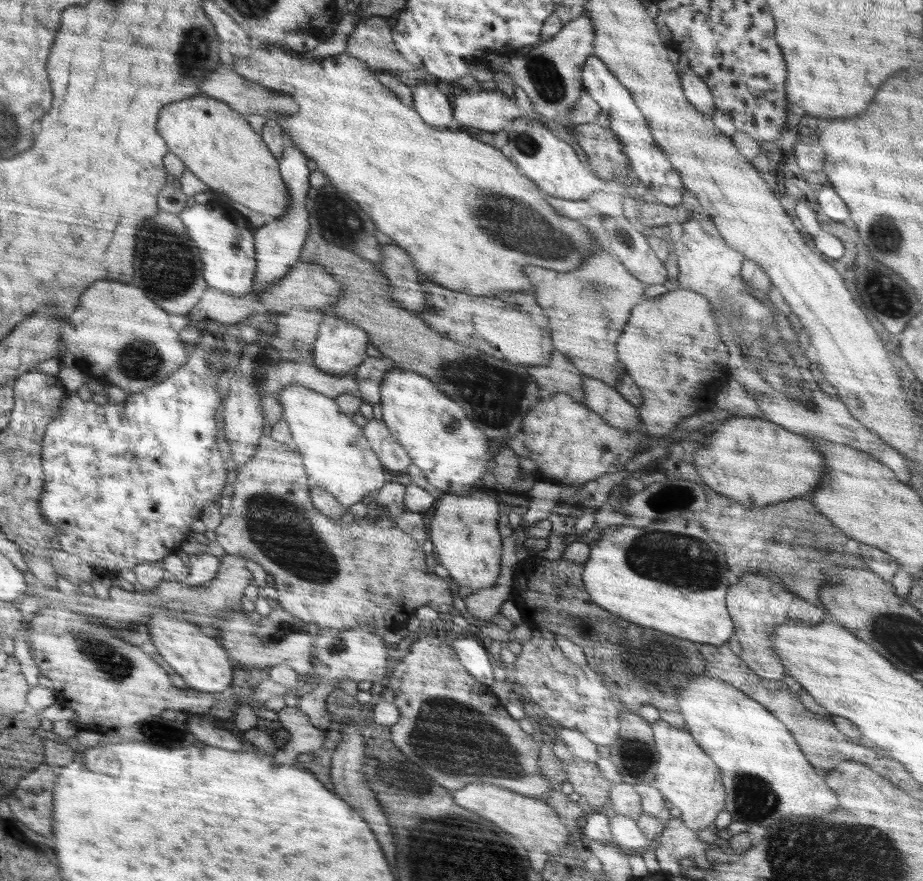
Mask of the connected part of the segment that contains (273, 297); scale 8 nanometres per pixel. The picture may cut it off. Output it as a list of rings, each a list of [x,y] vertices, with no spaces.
[[[302,263],[292,266],[288,274],[282,275],[273,285],[259,292],[258,300],[269,309],[270,312],[288,313],[293,309],[308,309],[320,311],[328,305],[334,305],[343,296],[343,286],[335,281],[335,278],[324,266],[314,263]]]

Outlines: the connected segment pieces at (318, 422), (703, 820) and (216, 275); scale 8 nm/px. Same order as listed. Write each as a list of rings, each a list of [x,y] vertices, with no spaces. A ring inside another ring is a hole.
[[[291,384],[279,390],[277,399],[281,406],[281,419],[288,424],[292,434],[291,446],[296,446],[294,449],[302,455],[310,488],[318,486],[334,494],[341,505],[350,507],[362,501],[364,496],[374,494],[387,483],[390,478],[389,472],[383,468],[380,459],[374,454],[363,429],[352,420],[351,416],[339,409],[335,399],[299,384]]]
[[[664,721],[651,723],[651,727],[659,756],[654,786],[663,794],[664,799],[668,799],[674,808],[680,810],[681,819],[688,828],[695,831],[706,826],[713,828],[716,816],[726,808],[726,791],[720,768],[698,748],[688,732]]]
[[[210,204],[187,206],[178,215],[187,228],[188,236],[199,248],[202,276],[206,284],[210,288],[236,296],[252,293],[257,267],[254,240],[256,227],[237,211],[230,209],[222,214],[216,206]]]

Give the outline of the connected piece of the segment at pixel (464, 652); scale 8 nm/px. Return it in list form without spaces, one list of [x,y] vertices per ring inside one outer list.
[[[465,633],[458,634],[453,641],[453,649],[461,665],[478,681],[491,685],[494,681],[495,664],[489,658],[487,650],[480,645],[476,636]]]

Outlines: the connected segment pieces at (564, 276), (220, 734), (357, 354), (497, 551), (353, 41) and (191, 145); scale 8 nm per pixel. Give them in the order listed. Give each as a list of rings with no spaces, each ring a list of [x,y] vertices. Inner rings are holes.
[[[601,239],[581,266],[558,272],[526,265],[522,271],[533,286],[537,305],[552,326],[551,341],[555,350],[569,358],[584,375],[614,387],[627,372],[616,358],[616,340],[624,331],[632,306],[642,298],[646,284],[630,273]]]
[[[182,710],[181,712],[182,714],[186,714],[186,718],[183,718],[183,720],[188,722],[190,732],[192,732],[198,740],[206,742],[208,746],[220,746],[220,748],[230,751],[243,750],[246,747],[240,744],[241,739],[238,738],[234,732],[216,727],[214,723],[204,720],[200,714],[191,711],[190,714],[188,714],[188,710]]]
[[[325,313],[318,330],[316,340],[312,344],[313,356],[311,359],[318,370],[335,376],[350,374],[353,368],[368,357],[366,352],[369,345],[367,332],[352,322],[346,322],[345,318],[336,314]]]
[[[482,492],[443,494],[436,502],[436,510],[430,524],[429,540],[435,547],[434,556],[450,572],[450,581],[455,581],[459,587],[471,588],[478,592],[496,586],[496,580],[501,571],[503,539],[498,531],[500,519],[499,500]]]
[[[376,16],[369,19],[359,20],[356,25],[353,25],[351,33],[348,35],[348,42],[345,54],[351,58],[356,58],[364,61],[367,68],[375,73],[388,73],[398,78],[398,81],[406,83],[411,88],[419,84],[428,84],[429,82],[438,85],[440,79],[432,77],[422,68],[412,65],[406,61],[400,52],[396,49],[394,39],[392,39],[392,27],[388,25],[385,17]]]
[[[204,94],[187,98],[182,102],[172,102],[162,108],[156,127],[159,135],[168,145],[169,152],[178,156],[185,168],[208,185],[210,190],[214,190],[219,195],[225,194],[232,202],[239,202],[262,213],[270,220],[278,219],[279,216],[287,213],[289,194],[278,169],[279,161],[266,146],[262,137],[250,127],[245,116],[240,115],[228,104]]]

